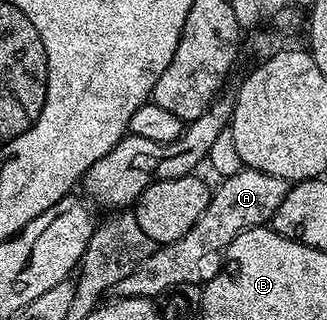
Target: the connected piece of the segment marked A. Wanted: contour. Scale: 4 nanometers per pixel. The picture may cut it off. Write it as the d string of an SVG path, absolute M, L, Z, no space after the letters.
M247 169L234 173L225 178L220 188L212 191L212 200L206 205L202 217L186 229L178 241L157 246L130 273L130 277L122 277L114 288L117 296L126 299L147 299L149 297L163 296L165 291L178 285L194 283L197 285L211 281L220 272L224 250L242 233L251 227L265 226L271 220L272 214L282 205L282 197L286 197L290 183L282 177L270 177L270 173L249 171Z

